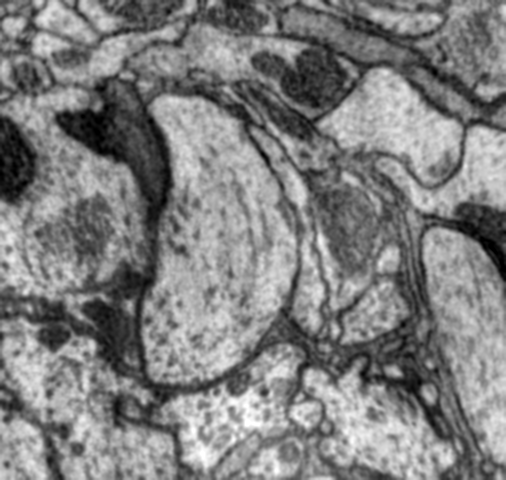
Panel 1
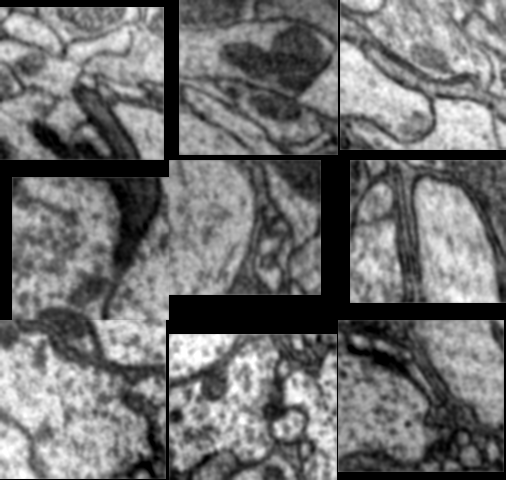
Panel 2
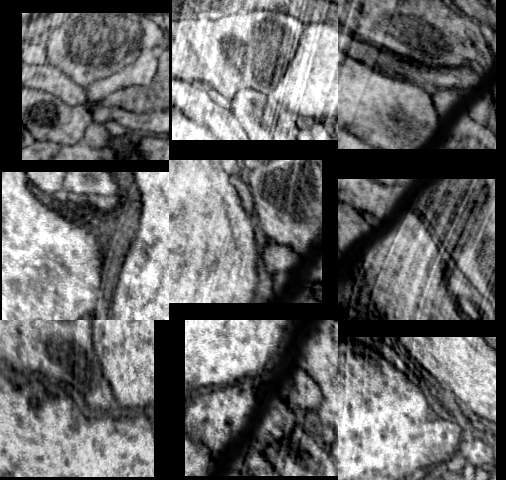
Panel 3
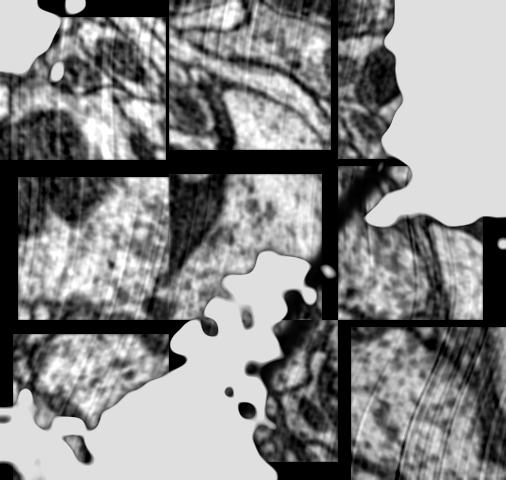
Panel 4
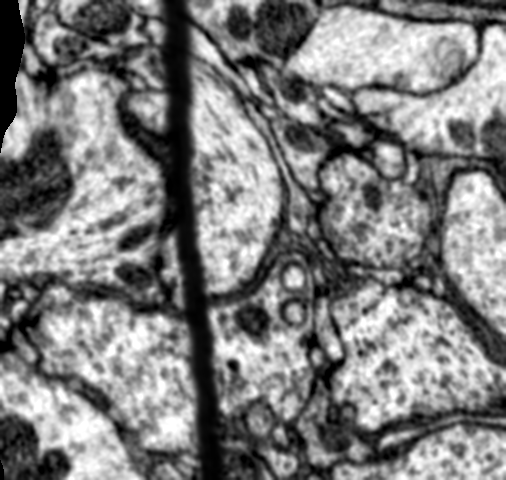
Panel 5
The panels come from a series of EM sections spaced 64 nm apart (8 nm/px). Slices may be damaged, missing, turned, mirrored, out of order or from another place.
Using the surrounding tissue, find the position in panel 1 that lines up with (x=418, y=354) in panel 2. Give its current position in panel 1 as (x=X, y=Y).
(x=447, y=390)

